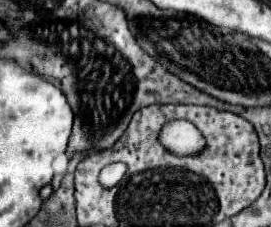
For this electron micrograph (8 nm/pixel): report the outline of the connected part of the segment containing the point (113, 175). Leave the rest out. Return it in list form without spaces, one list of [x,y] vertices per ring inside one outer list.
[[[111,163],[111,165],[103,167],[103,171],[99,175],[99,183],[105,189],[111,189],[111,187],[115,187],[123,179],[125,173],[127,173],[127,165],[125,163]]]

